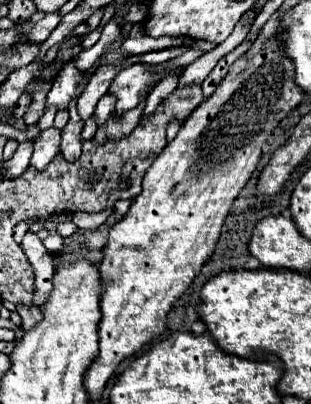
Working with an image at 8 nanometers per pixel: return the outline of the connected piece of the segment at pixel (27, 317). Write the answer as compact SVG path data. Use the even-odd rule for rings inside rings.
M17 306L17 312L21 316L21 328L24 332L31 330L35 322L41 320L41 310L37 306Z

